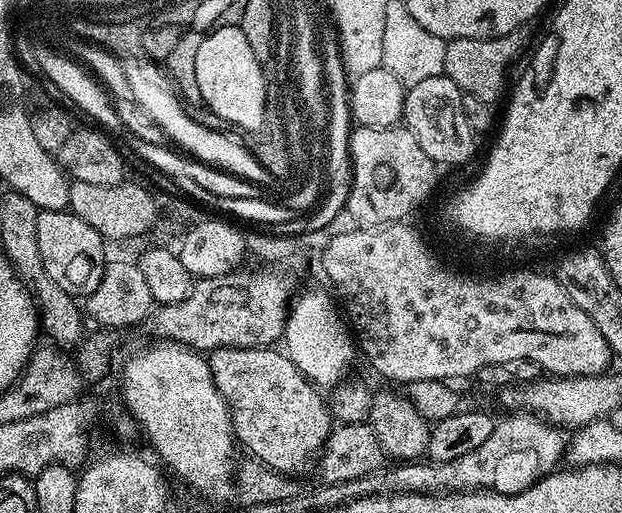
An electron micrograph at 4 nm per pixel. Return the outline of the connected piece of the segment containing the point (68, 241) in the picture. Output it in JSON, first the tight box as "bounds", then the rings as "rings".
{"bounds":[38,209,106,300],"rings":[[[67,209],[40,210],[38,252],[42,252],[42,264],[50,280],[54,280],[62,292],[71,294],[77,300],[84,300],[90,292],[94,292],[94,288],[98,288],[98,280],[102,280],[106,265],[104,246],[106,247],[106,239],[94,232],[86,220],[78,220],[78,216]]]}

